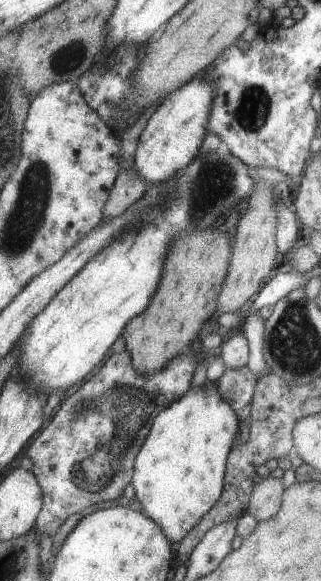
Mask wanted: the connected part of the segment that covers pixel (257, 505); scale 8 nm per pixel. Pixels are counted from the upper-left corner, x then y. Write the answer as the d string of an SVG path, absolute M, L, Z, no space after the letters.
M268 476L254 487L248 513L255 516L258 521L273 518L281 510L285 492L285 484L283 484L282 478Z

